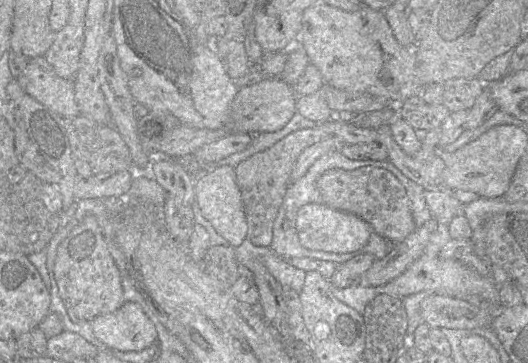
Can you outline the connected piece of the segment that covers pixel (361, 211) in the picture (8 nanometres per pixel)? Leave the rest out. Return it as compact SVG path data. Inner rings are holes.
M375 166L355 170L336 168L323 174L317 186L324 204L339 211L358 215L374 232L392 242L402 242L416 230L411 203L400 180L390 171Z

